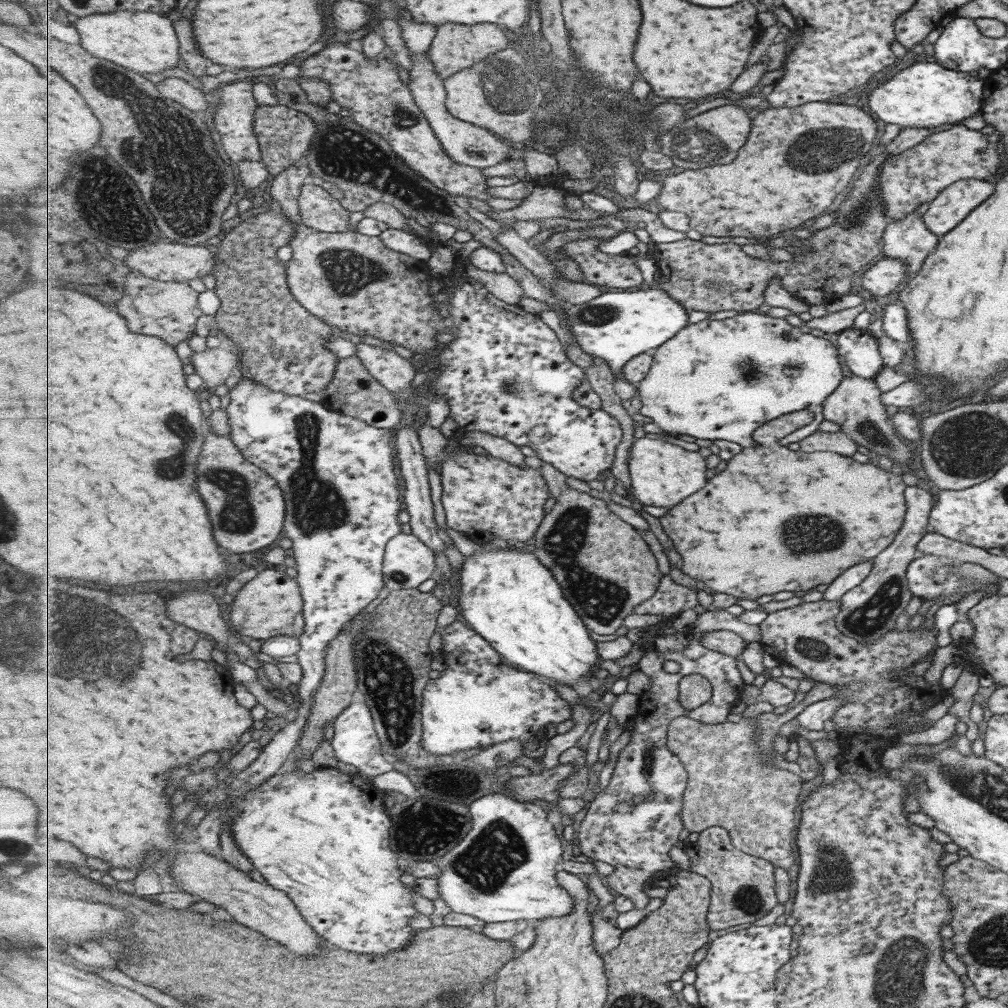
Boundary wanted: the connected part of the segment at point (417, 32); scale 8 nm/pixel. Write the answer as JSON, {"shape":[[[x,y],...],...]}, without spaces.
{"shape":[[[409,15],[401,18],[399,23],[413,62],[412,70],[410,70],[410,88],[413,89],[418,105],[429,118],[446,153],[459,164],[473,165],[480,169],[498,166],[510,160],[511,152],[515,150],[514,146],[510,146],[506,141],[502,142],[488,129],[460,120],[449,111],[449,91],[445,84],[445,77],[438,72],[438,68],[430,58],[430,50],[433,50],[433,42],[437,38],[439,27],[434,24],[420,24],[418,20],[414,20]]]}

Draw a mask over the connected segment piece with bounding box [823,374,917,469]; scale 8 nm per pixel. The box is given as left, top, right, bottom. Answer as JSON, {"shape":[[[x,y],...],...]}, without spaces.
{"shape":[[[853,374],[846,377],[841,386],[830,394],[823,408],[825,419],[839,424],[840,431],[846,433],[850,439],[858,441],[858,446],[866,446],[869,452],[876,453],[878,458],[884,455],[892,462],[900,463],[905,469],[911,469],[916,463],[917,450],[908,440],[898,435],[893,425],[888,423],[885,407],[881,402],[881,391],[874,378],[862,378]]]}

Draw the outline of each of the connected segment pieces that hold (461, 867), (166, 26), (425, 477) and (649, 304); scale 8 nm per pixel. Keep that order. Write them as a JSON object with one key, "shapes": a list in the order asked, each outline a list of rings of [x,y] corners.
{"shapes":[[[[487,791],[482,798],[475,800],[471,804],[471,811],[472,816],[474,817],[474,829],[472,829],[472,832],[467,834],[466,838],[457,847],[454,847],[446,857],[439,860],[439,866],[442,868],[442,873],[440,873],[440,876],[436,876],[436,878],[439,881],[441,898],[447,902],[449,907],[454,912],[469,914],[470,916],[480,918],[487,923],[508,923],[510,921],[528,920],[535,924],[544,919],[570,915],[570,913],[574,911],[574,907],[576,907],[576,900],[574,900],[574,896],[572,896],[568,890],[561,886],[560,881],[558,881],[557,878],[559,873],[558,862],[562,861],[562,856],[564,856],[564,852],[566,852],[566,850],[564,850],[562,838],[558,836],[558,832],[556,832],[554,824],[552,824],[552,822],[550,822],[550,818],[548,818],[548,812],[534,802],[516,800],[516,798],[512,796],[508,796],[497,791]]],[[[122,9],[110,13],[96,13],[84,17],[73,17],[76,28],[82,34],[82,45],[94,56],[118,63],[139,73],[165,73],[165,70],[175,66],[183,67],[180,54],[180,38],[174,28],[174,22],[169,14],[154,11],[132,11]]],[[[410,424],[397,432],[398,436],[398,460],[402,460],[402,476],[406,480],[406,504],[411,515],[410,524],[414,534],[421,537],[434,552],[441,551],[445,554],[446,543],[440,536],[438,522],[436,522],[436,504],[433,500],[433,488],[429,475],[424,446],[420,440],[418,430]]],[[[662,278],[656,280],[657,287],[635,292],[606,292],[594,300],[568,306],[566,320],[570,330],[576,334],[578,344],[592,356],[608,361],[615,374],[637,356],[655,352],[669,340],[690,326],[689,309],[680,300],[670,296],[663,288]]]]}

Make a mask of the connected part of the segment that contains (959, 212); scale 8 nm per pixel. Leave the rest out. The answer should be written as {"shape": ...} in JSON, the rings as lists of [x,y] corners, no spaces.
{"shape":[[[958,180],[930,202],[930,208],[923,214],[923,221],[935,235],[944,236],[954,227],[957,227],[982,202],[985,202],[988,196],[992,196],[994,190],[994,186],[986,180]]]}

